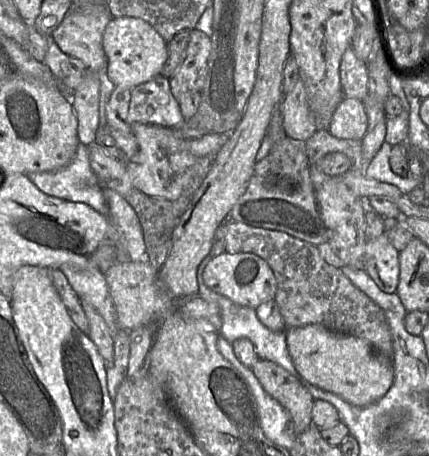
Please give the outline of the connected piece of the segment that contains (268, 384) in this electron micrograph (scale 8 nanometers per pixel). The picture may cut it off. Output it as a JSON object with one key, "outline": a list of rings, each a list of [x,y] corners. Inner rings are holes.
{"outline":[[[258,359],[251,370],[263,389],[289,412],[296,436],[313,424],[315,399],[295,376],[277,363],[265,359]]]}

